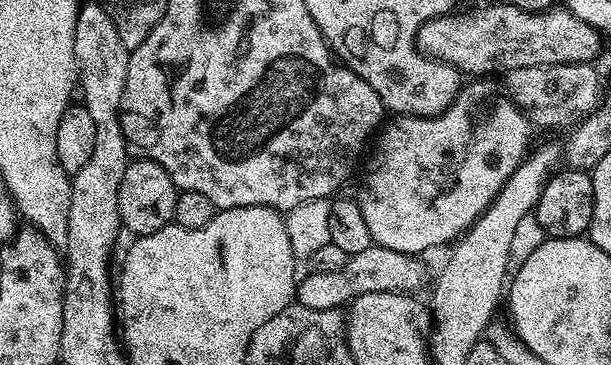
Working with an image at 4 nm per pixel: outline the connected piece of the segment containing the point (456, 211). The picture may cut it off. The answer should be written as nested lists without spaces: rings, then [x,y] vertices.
[[[466,80],[447,111],[434,117],[397,115],[376,134],[369,174],[359,196],[373,244],[425,255],[436,245],[456,242],[520,167],[531,149],[531,122],[493,81]]]

